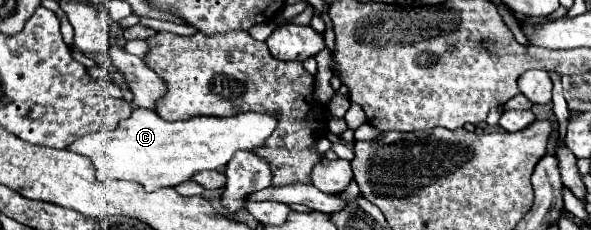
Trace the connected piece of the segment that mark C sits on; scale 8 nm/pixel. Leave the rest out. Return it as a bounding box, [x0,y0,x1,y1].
[68,107,278,191]

